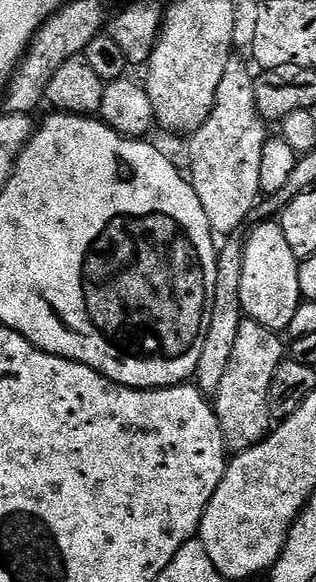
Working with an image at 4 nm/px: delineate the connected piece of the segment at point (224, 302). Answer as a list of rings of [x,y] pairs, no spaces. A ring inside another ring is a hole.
[[[231,235],[217,249],[217,283],[213,283],[211,318],[207,321],[205,347],[201,347],[201,359],[197,359],[193,378],[194,384],[205,395],[214,394],[215,389],[221,383],[221,378],[225,375],[225,366],[229,363],[229,355],[233,355],[233,343],[237,340],[237,331],[245,320],[245,314],[241,307],[241,295],[239,294],[243,242],[242,236]]]

